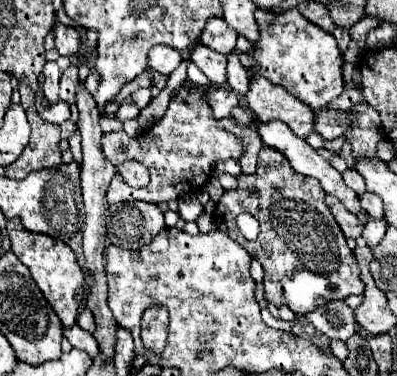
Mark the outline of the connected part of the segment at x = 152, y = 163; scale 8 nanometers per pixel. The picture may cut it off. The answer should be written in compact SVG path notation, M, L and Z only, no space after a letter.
M190 86L178 88L178 94L170 100L168 112L160 122L156 122L150 130L140 134L134 140L128 140L126 132L112 132L102 136L102 150L106 158L118 166L126 160L138 160L150 170L150 184L142 190L130 188L120 174L114 174L108 186L108 204L126 202L126 200L144 200L144 202L168 202L178 200L184 194L196 194L206 180L218 160L240 158L242 144L234 134L220 130L216 126L216 118L212 116L210 106L206 106L204 88Z

